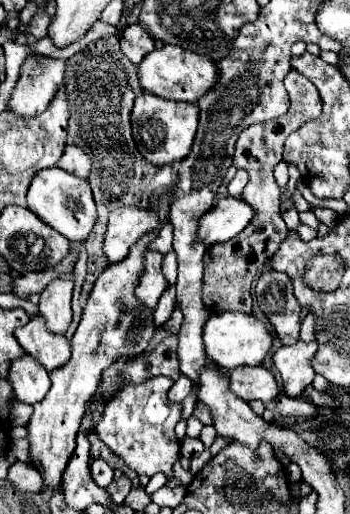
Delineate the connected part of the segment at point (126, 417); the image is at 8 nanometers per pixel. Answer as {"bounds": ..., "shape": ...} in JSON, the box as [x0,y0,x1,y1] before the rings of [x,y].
{"bounds":[95,377,181,477],"shape":[[[153,377],[141,385],[123,387],[113,401],[105,405],[103,417],[95,427],[97,437],[137,475],[155,475],[163,471],[167,477],[173,473],[173,463],[179,459],[179,441],[175,437],[175,425],[181,419],[181,403],[171,403],[167,391],[173,379]]]}

